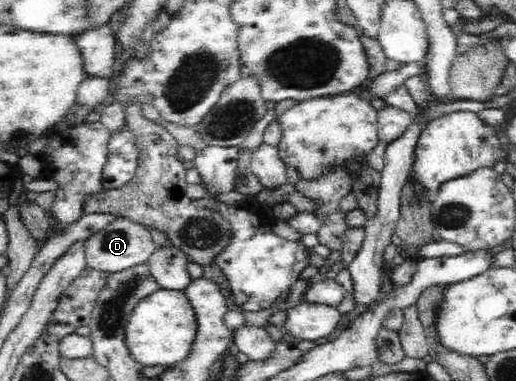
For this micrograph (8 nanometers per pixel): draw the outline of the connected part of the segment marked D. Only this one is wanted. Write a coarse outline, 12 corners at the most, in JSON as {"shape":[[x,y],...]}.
{"shape":[[119,216],[85,242],[86,267],[120,272],[156,247],[143,224]]}

